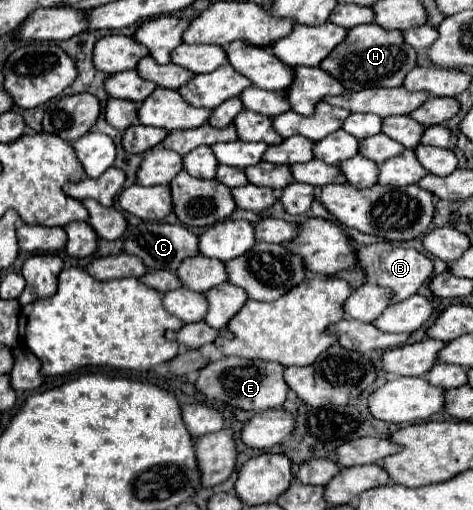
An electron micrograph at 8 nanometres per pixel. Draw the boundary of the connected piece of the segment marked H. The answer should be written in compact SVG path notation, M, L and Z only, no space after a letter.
M360 24L348 30L346 38L334 48L320 64L330 72L346 90L362 88L394 88L400 86L404 76L416 66L416 50L402 40L402 32L384 30L378 24Z

